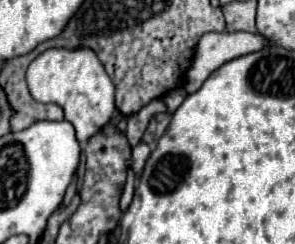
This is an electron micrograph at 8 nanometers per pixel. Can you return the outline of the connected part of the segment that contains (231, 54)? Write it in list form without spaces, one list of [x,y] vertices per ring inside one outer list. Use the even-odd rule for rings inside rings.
[[[219,32],[205,34],[197,44],[197,54],[191,72],[185,80],[185,92],[193,94],[201,88],[211,72],[215,72],[225,62],[245,56],[249,52],[261,50],[265,46],[265,38],[249,32]]]

